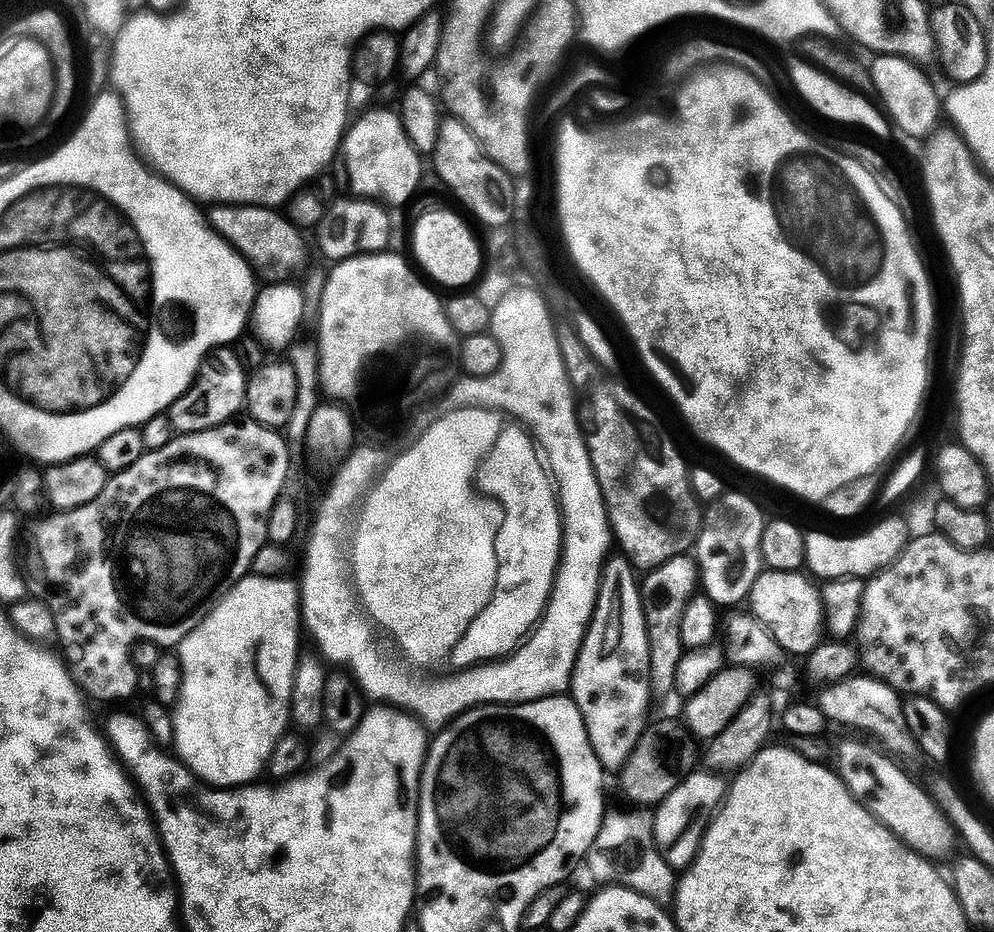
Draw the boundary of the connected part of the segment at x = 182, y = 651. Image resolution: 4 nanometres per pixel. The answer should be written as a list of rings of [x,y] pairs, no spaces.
[[[245,578],[242,582],[238,582],[230,590],[230,594],[226,594],[226,598],[222,598],[222,602],[218,602],[218,606],[206,618],[206,622],[202,622],[202,626],[198,626],[198,630],[191,632],[178,646],[178,659],[184,677],[182,678],[182,694],[174,705],[173,712],[176,713],[172,716],[172,740],[176,743],[174,752],[180,763],[186,765],[197,780],[213,789],[242,788],[259,781],[265,775],[270,762],[270,754],[274,754],[274,746],[278,746],[278,742],[289,731],[292,719],[292,687],[296,677],[296,663],[300,661],[302,655],[296,631],[301,631],[302,617],[301,589],[295,579],[294,581],[288,579],[257,579],[254,582],[256,584],[251,584],[252,580]]]

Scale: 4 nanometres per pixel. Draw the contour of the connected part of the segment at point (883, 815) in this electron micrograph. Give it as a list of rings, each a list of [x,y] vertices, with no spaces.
[[[844,740],[834,748],[835,771],[852,791],[853,798],[875,820],[882,822],[882,826],[890,829],[913,852],[941,862],[955,850],[956,840],[958,844],[956,825],[929,791],[927,793],[918,781],[911,780],[891,755],[882,752],[860,740]]]

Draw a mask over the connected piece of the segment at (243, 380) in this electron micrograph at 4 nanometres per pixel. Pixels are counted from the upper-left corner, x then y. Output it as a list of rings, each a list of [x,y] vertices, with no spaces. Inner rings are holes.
[[[231,347],[213,348],[200,367],[200,373],[192,383],[191,390],[182,394],[182,398],[178,398],[178,402],[172,404],[170,419],[177,433],[210,430],[214,426],[235,421],[239,417],[236,415],[245,411],[249,373],[244,372],[243,362],[232,351]]]

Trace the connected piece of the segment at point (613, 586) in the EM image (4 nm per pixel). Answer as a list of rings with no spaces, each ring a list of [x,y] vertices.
[[[616,555],[604,567],[596,612],[580,647],[570,689],[572,701],[586,722],[590,744],[608,774],[623,772],[649,727],[648,707],[654,701],[642,580],[627,556]]]

